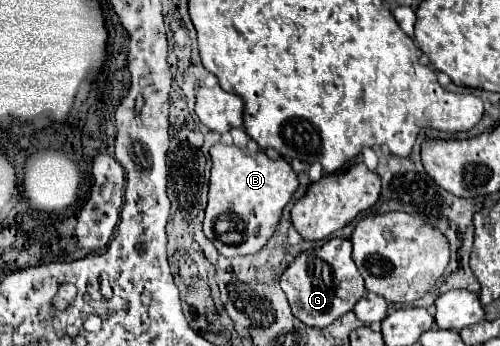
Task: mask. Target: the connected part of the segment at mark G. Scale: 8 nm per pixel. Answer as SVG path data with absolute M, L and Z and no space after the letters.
M342 238L328 240L312 256L302 252L298 258L294 258L294 262L280 276L280 286L286 292L296 318L316 328L326 328L336 318L352 312L354 304L366 292L364 280L352 260L352 244L350 240Z

